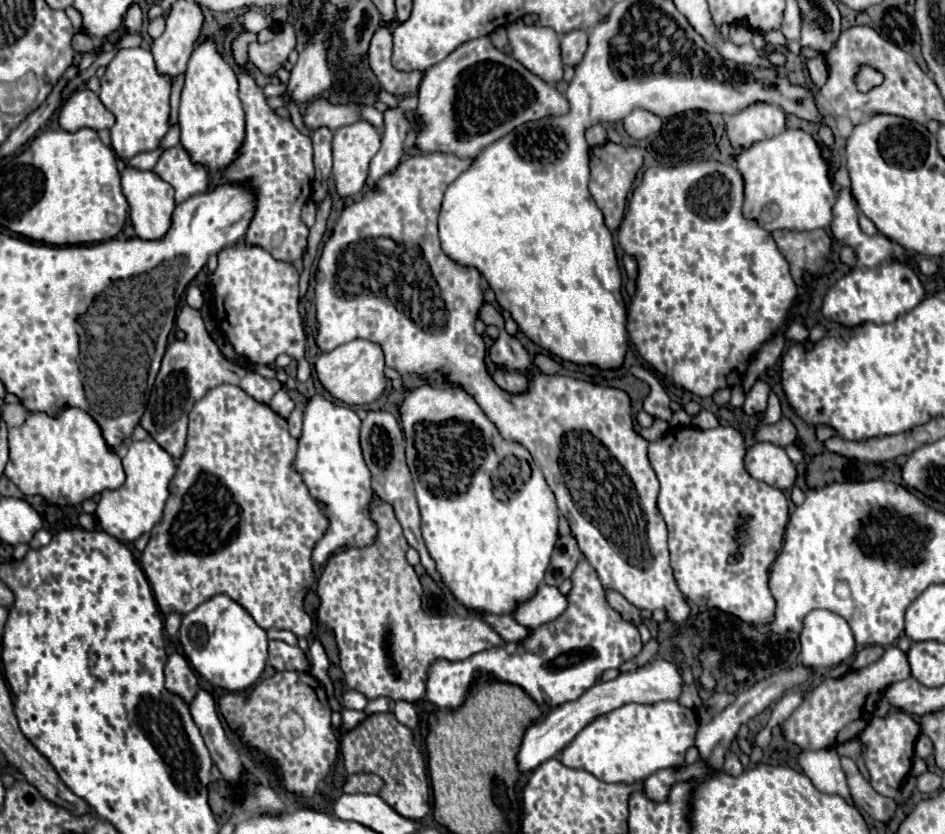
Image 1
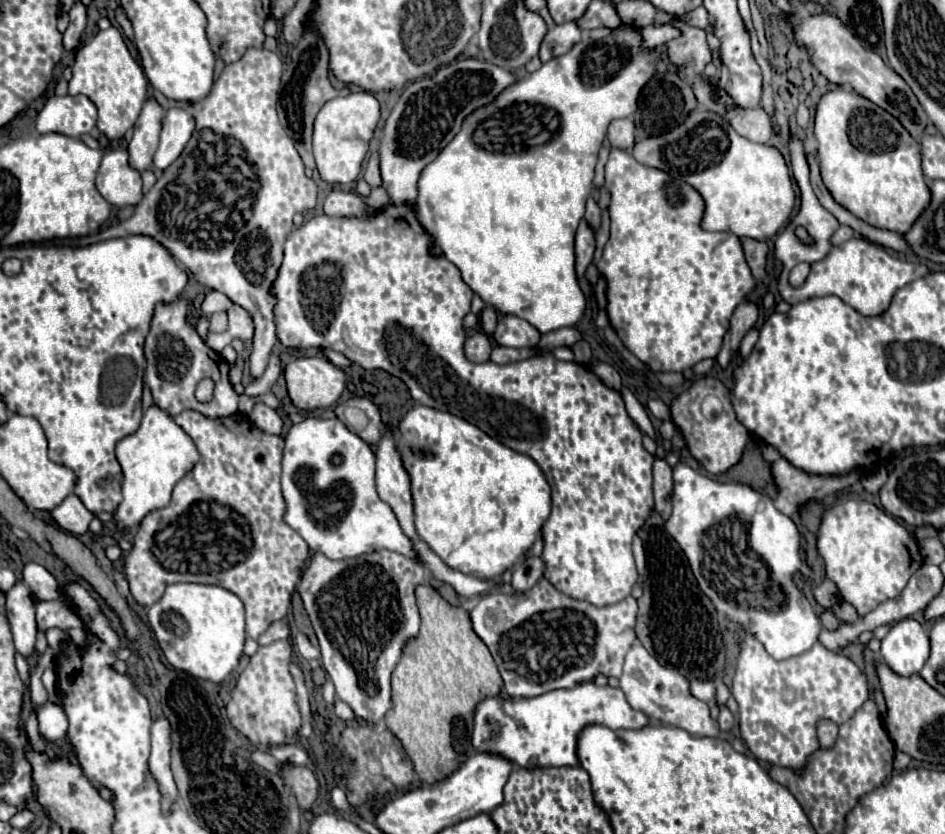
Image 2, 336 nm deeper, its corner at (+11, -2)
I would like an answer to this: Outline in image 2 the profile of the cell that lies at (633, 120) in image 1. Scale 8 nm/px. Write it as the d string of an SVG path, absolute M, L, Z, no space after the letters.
M621 118L621 120L613 120L609 124L607 138L609 138L611 146L621 148L621 150L631 150L633 148L633 132L635 132L635 124L629 118Z

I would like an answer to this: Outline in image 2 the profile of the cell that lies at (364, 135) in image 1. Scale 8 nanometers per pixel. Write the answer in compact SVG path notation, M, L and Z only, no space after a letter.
M349 92L347 96L337 96L319 110L313 130L313 154L319 176L325 182L349 184L359 176L361 164L369 150L369 142L375 134L379 118L381 118L379 100L369 92Z

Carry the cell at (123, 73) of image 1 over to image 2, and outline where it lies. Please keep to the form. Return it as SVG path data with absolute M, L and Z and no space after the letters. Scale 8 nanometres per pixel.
M117 28L99 30L91 42L81 46L75 54L73 78L69 80L69 94L85 94L99 110L97 128L109 138L123 138L129 128L133 128L143 102L147 98L147 78L141 66L133 60L127 44Z

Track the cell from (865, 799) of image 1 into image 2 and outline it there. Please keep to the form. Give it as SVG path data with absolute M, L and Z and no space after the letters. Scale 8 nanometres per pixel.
M819 720L817 722L817 738L819 738L819 744L823 748L829 748L833 746L835 738L837 738L837 724L831 722L831 720Z

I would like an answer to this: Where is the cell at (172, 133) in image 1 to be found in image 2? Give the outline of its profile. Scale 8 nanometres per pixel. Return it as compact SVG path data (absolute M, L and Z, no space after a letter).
M109 150L97 170L95 188L113 206L133 206L141 196L141 174L129 168L127 150Z

